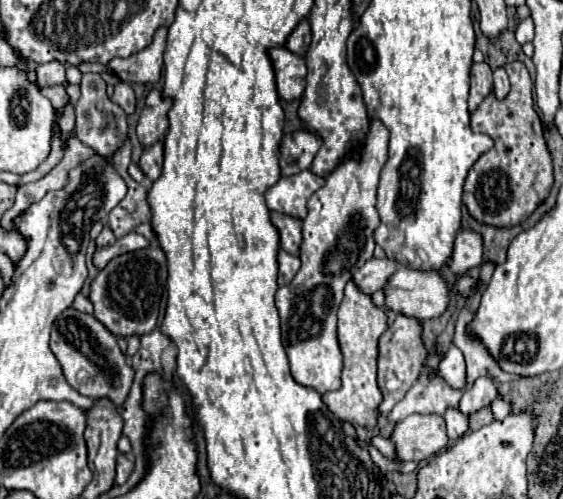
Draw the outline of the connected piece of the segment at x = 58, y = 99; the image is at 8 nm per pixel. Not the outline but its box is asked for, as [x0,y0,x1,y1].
[38,85,68,117]

